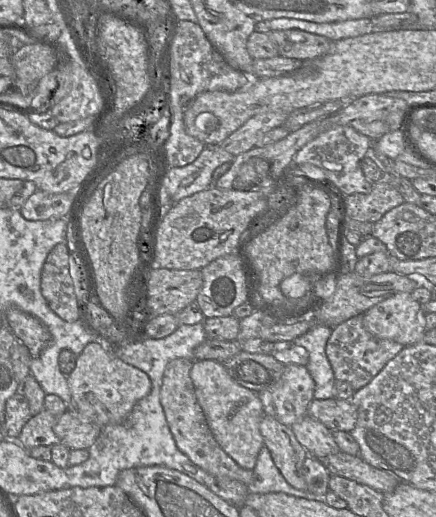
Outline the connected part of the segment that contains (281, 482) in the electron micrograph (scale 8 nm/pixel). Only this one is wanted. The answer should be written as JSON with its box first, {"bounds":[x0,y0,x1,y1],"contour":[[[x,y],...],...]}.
{"bounds":[248,445,319,498],"contour":[[[264,445],[258,455],[253,468],[254,481],[248,485],[248,490],[253,493],[285,493],[301,498],[319,498],[309,491],[299,490],[293,487],[275,465],[269,449]]]}

